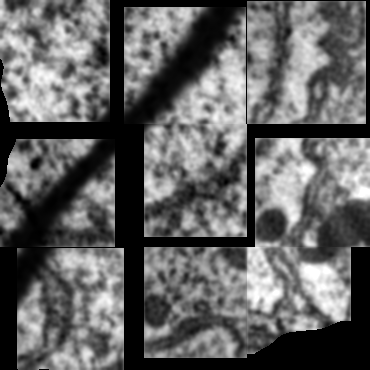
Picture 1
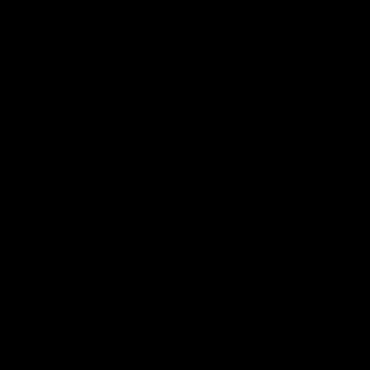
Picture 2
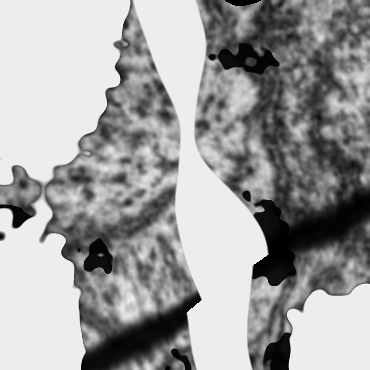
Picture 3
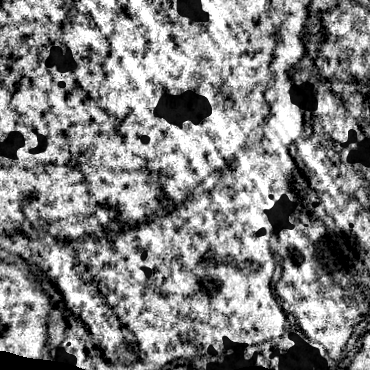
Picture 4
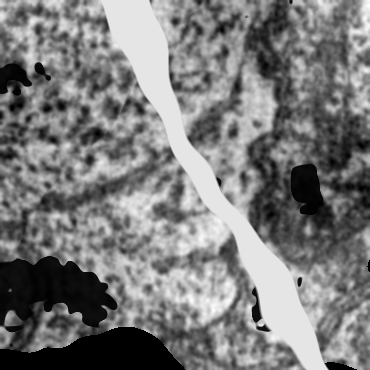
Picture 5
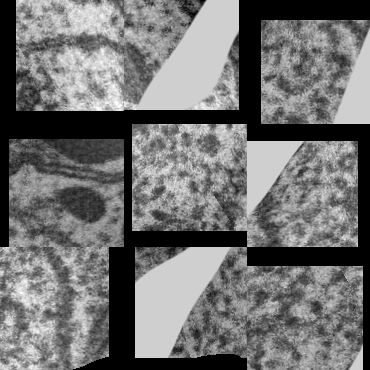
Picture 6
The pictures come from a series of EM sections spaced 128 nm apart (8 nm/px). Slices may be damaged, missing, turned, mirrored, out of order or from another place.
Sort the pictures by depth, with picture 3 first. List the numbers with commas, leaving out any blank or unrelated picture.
3, 5, 4, 1, 6

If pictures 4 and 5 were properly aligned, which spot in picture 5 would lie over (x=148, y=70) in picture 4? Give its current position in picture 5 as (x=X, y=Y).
(x=79, y=87)

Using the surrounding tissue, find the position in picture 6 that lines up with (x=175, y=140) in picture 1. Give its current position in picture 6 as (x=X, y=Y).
(x=302, y=60)

